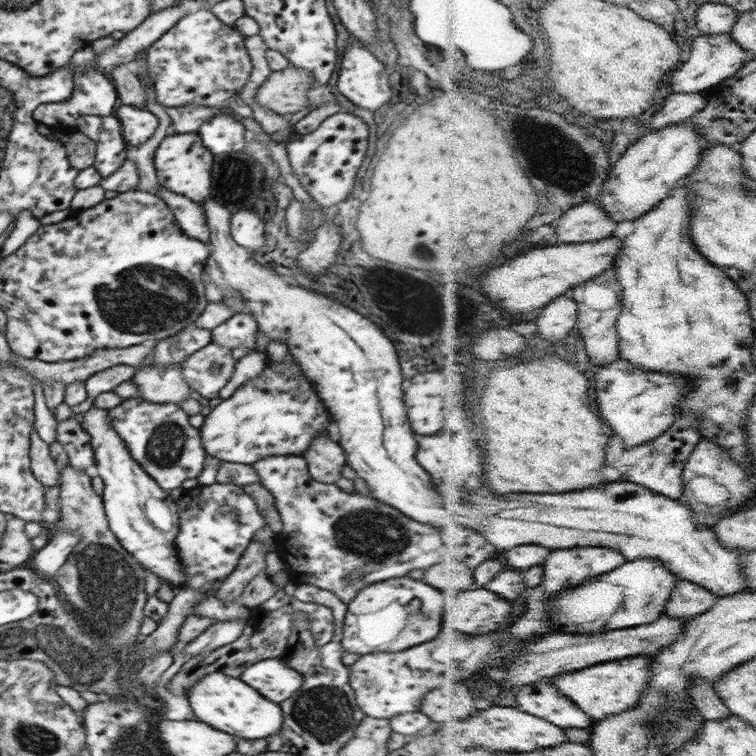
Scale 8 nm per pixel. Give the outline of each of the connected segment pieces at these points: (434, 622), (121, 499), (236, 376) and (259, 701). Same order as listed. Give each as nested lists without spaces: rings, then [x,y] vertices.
[[[406,576],[366,586],[347,604],[341,640],[343,649],[346,653],[361,655],[376,650],[400,652],[416,644],[428,642],[440,632],[442,602],[448,601],[444,592],[436,592],[436,588]]]
[[[92,405],[84,413],[81,424],[92,438],[96,470],[104,483],[101,498],[110,531],[143,568],[168,581],[175,591],[180,590],[184,586],[186,574],[175,550],[175,539],[179,530],[176,502],[171,500],[170,492],[162,490],[138,461],[132,458],[122,437],[112,427],[108,409]]]
[[[260,348],[260,351],[247,353],[236,362],[234,374],[228,380],[228,384],[220,390],[218,396],[224,400],[230,398],[232,393],[239,387],[248,382],[248,380],[260,375],[267,367],[267,353]]]
[[[218,672],[206,674],[188,690],[186,696],[198,720],[228,734],[258,740],[278,734],[282,730],[284,717],[279,703],[264,698],[258,690],[238,678]]]

